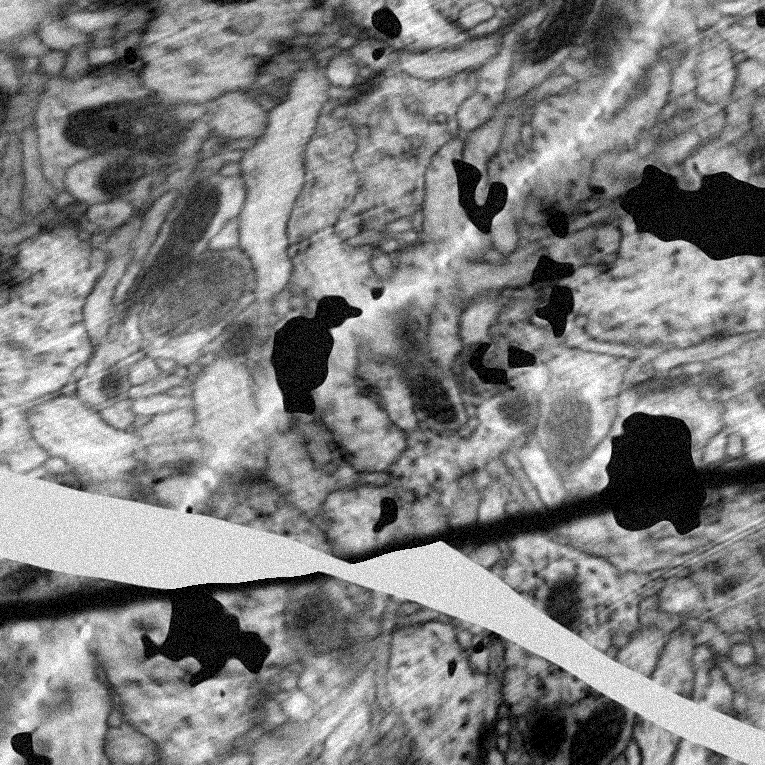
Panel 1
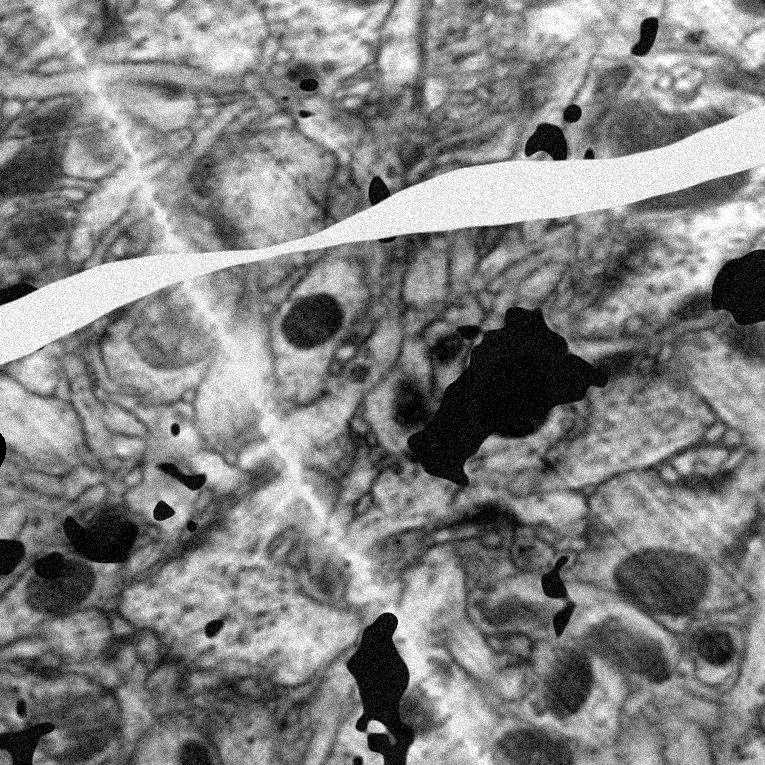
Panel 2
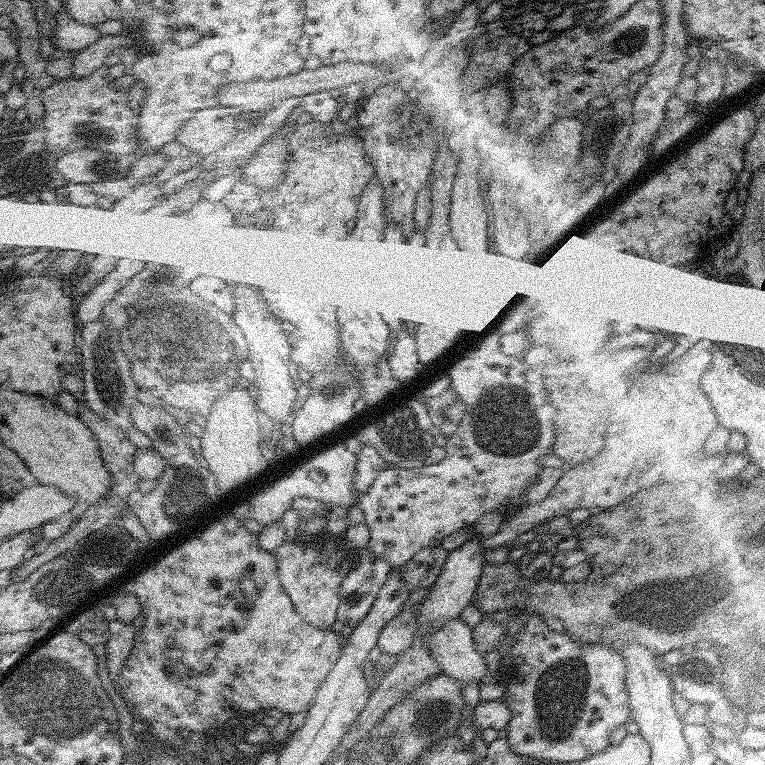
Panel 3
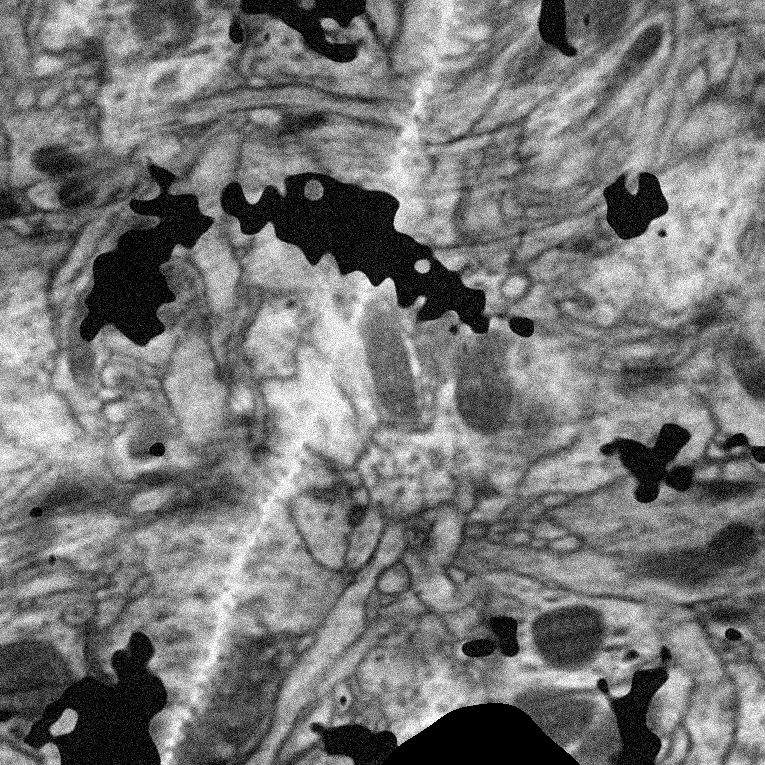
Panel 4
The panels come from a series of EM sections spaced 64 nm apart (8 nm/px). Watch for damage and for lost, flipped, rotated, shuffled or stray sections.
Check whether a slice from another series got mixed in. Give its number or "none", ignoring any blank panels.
none

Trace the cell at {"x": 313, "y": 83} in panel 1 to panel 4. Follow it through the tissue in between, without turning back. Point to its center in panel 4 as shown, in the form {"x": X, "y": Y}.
{"x": 212, "y": 174}

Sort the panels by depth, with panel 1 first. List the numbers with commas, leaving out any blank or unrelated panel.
1, 4, 3, 2

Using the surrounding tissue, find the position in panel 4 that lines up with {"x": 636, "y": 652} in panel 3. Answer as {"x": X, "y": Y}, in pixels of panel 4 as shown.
{"x": 660, "y": 604}

